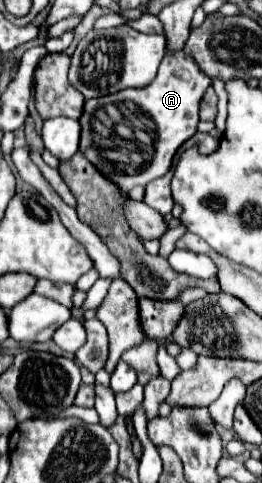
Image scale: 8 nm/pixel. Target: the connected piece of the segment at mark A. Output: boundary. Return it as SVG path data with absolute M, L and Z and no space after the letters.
M185 52L165 54L155 80L149 86L129 90L129 102L133 102L139 110L143 110L143 114L151 118L149 122L153 122L153 130L149 132L151 138L147 142L147 152L145 152L147 162L131 166L131 160L107 160L105 138L95 138L95 130L91 130L91 116L95 114L97 108L111 104L111 96L99 98L99 100L89 100L85 104L85 112L79 118L79 122L81 122L79 150L105 178L115 182L115 186L119 186L119 190L123 190L123 194L127 194L133 186L147 186L151 180L167 174L177 148L197 132L199 102L209 84L211 84L211 78L207 74L203 74L203 70L199 70L195 58L191 58Z

